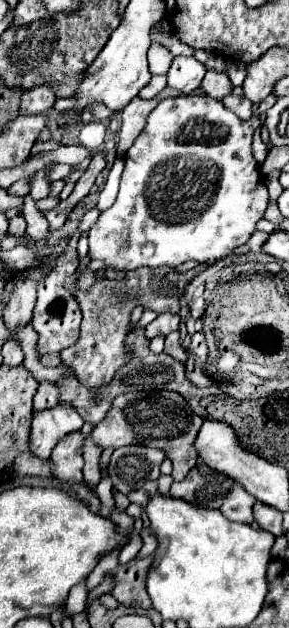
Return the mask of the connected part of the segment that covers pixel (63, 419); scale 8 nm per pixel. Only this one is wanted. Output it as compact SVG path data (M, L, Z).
M57 405L51 411L33 415L29 433L29 451L43 461L49 461L53 447L69 433L83 427L83 417L71 405Z

